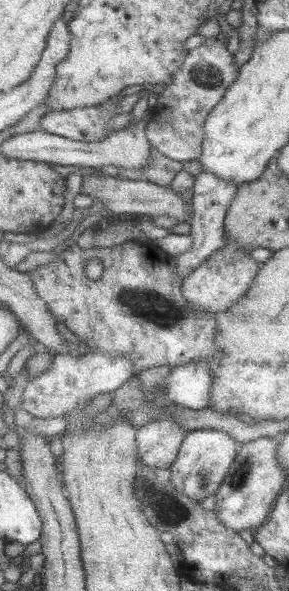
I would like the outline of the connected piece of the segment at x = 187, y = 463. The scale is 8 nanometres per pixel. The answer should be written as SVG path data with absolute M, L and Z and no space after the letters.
M195 430L185 437L183 446L173 463L172 481L187 496L202 501L217 495L239 454L239 441L221 430Z

